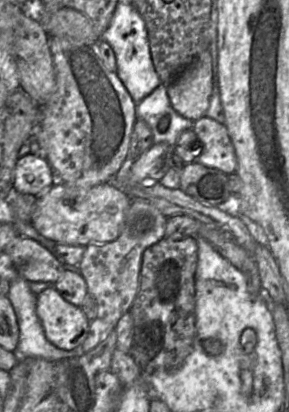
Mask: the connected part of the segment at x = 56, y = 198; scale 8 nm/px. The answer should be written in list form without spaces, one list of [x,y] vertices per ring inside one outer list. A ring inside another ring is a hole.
[[[55,183],[37,196],[29,223],[39,234],[56,243],[82,247],[108,243],[120,235],[131,201],[122,190],[110,183],[88,189]]]

